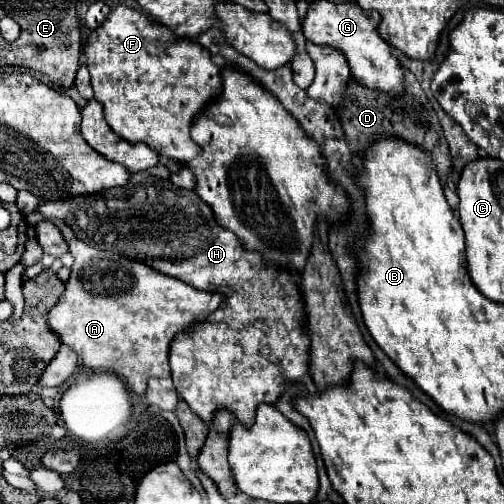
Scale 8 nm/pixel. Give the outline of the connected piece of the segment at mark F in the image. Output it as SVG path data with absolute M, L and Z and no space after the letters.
M117 5L107 19L85 37L83 55L87 59L87 69L91 73L91 85L95 99L105 107L105 119L111 129L129 143L143 141L161 155L167 155L179 163L187 163L201 149L191 141L189 127L193 115L197 115L209 101L219 95L221 89L221 71L213 63L211 53L201 47L195 39L173 37L171 29L151 21L141 11Z

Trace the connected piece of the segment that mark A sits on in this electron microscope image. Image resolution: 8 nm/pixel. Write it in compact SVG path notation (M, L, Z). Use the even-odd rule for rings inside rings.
M79 239L67 241L75 263L71 267L71 277L65 285L65 293L59 297L55 307L49 311L49 327L61 335L61 341L77 351L81 365L91 369L111 369L117 373L133 393L141 395L147 389L151 377L171 377L169 369L169 345L175 335L191 331L199 321L203 323L211 311L215 311L223 295L211 291L199 291L181 279L167 277L147 263L137 259L127 259L123 255L97 251Z

